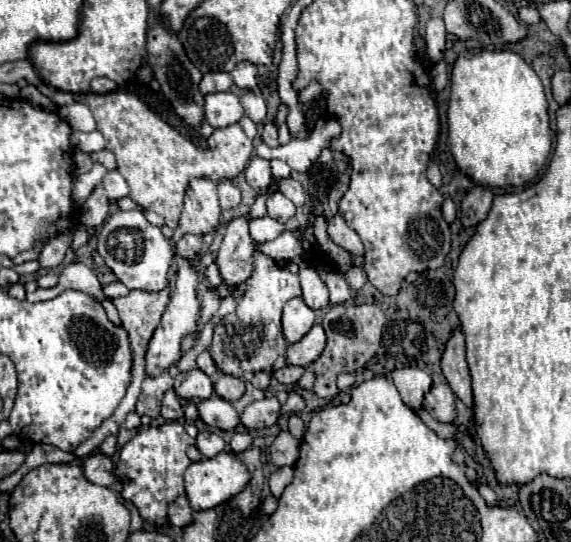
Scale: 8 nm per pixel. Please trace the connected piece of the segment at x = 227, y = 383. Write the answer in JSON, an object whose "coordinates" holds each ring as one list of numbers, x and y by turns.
{"coordinates":[[222,374,222,376,218,376,218,380,214,382,214,392,216,392,220,398,224,398,224,400,234,402,234,400,238,400,238,398,244,394,244,380]]}

